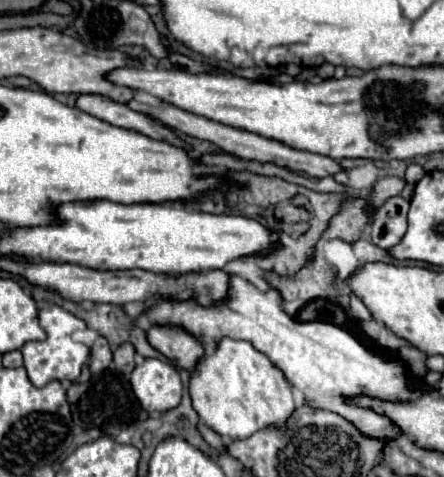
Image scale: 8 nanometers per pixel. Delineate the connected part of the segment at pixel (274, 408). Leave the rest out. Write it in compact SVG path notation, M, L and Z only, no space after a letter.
M222 337L218 345L212 351L206 351L196 363L194 371L190 373L190 399L200 419L224 439L244 439L258 429L284 425L288 415L296 409L292 399L292 385L286 381L286 375L264 353L256 351L252 343L236 341L230 337Z

